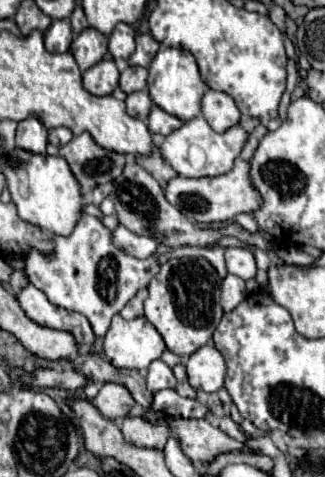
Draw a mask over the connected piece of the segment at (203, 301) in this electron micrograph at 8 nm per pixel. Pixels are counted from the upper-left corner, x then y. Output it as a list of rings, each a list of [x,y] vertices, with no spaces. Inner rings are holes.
[[[170,258],[160,272],[152,278],[150,286],[148,286],[148,298],[144,302],[144,316],[146,320],[160,332],[160,336],[166,342],[166,348],[174,354],[180,354],[184,358],[188,358],[190,354],[194,354],[198,348],[202,348],[204,344],[208,344],[212,340],[212,334],[222,318],[222,306],[220,306],[220,276],[216,272],[216,268],[206,260],[206,258]]]

